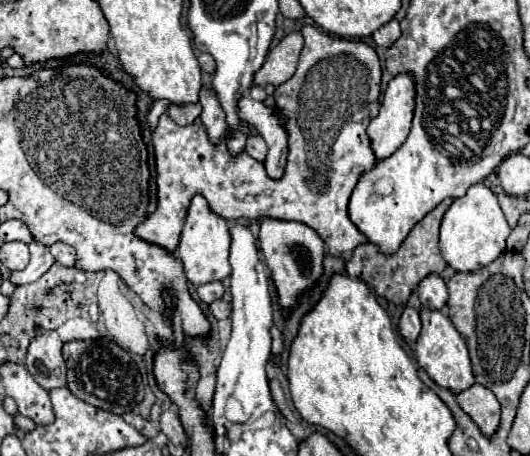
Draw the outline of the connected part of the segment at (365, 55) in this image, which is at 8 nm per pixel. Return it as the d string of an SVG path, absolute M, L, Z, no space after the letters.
M304 25L304 49L300 53L298 69L296 73L276 87L274 99L276 107L284 111L288 117L288 133L292 133L292 139L288 143L288 163L284 169L284 181L282 179L264 179L264 193L266 195L244 195L244 163L242 161L224 161L220 163L218 173L218 155L228 155L228 151L220 153L216 145L212 145L206 137L206 129L202 123L192 123L186 127L176 125L166 113L158 121L156 131L152 133L152 147L154 147L154 161L156 161L156 187L158 187L158 203L154 215L146 217L142 225L136 227L136 237L160 245L168 253L174 253L178 249L180 241L180 227L184 225L190 201L194 195L204 195L208 201L208 207L228 219L236 221L246 217L248 221L258 221L264 217L270 219L282 219L282 221L300 221L308 227L312 227L326 243L326 251L334 257L354 251L358 245L366 243L368 239L360 229L350 221L348 217L348 201L352 195L352 189L356 187L360 175L366 169L372 169L376 165L376 155L372 151L372 143L366 135L366 129L372 121L372 105L376 113L376 103L370 101L370 97L380 97L380 61L376 51L362 43L362 41L346 41L342 37L332 37L322 33L318 27Z

